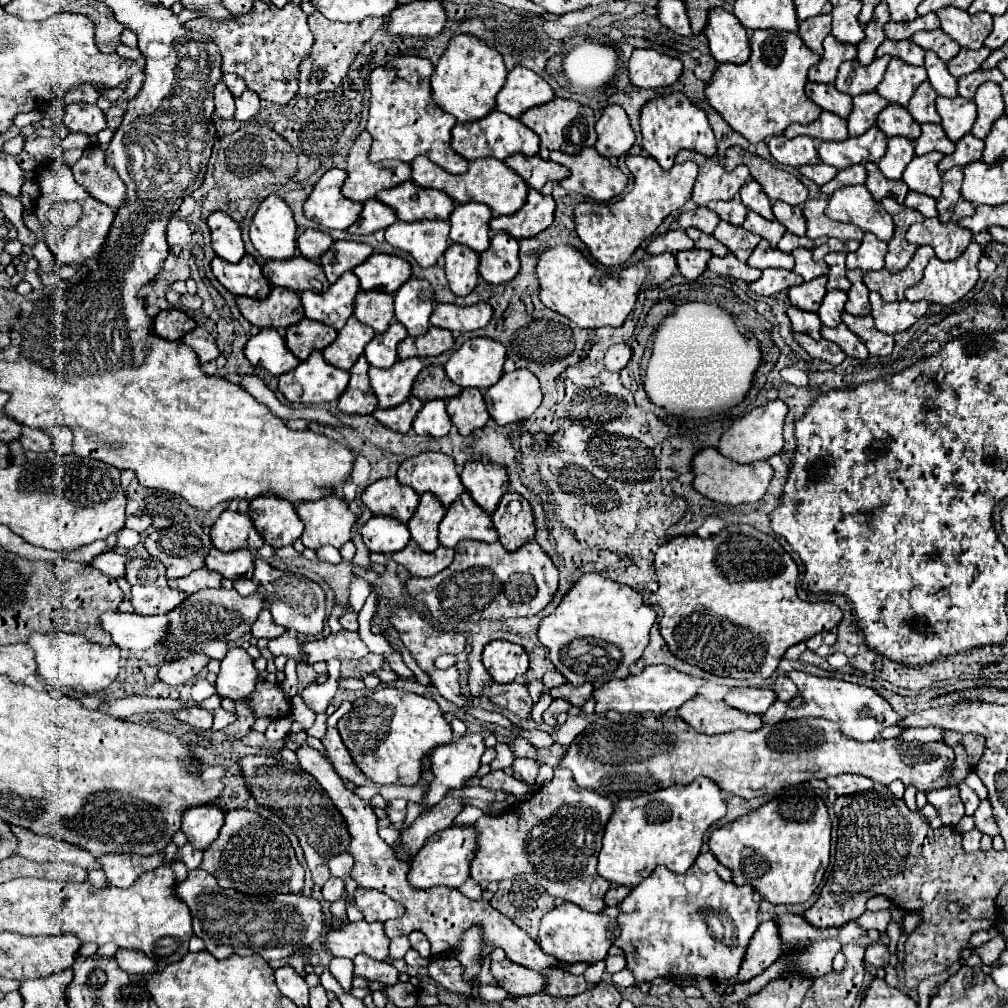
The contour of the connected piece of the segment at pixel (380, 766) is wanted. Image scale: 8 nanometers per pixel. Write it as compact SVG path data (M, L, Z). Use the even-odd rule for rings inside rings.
M394 687L378 689L372 695L356 699L352 709L338 721L338 731L354 763L368 779L380 785L406 787L418 783L422 759L430 755L432 749L454 739L450 723L444 719L436 701Z

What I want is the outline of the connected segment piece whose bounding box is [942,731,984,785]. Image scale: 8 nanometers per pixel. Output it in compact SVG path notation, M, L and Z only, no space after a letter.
M944 731L944 739L956 753L954 761L954 771L952 771L952 783L956 785L966 779L970 769L974 769L982 757L984 751L984 737L978 737L976 733L954 733L954 731Z

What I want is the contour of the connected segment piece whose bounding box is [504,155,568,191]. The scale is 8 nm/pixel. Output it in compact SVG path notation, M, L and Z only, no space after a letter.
M512 155L504 163L536 191L540 191L546 181L562 181L564 177L568 177L568 169L564 169L554 161L544 161L538 155L534 157Z

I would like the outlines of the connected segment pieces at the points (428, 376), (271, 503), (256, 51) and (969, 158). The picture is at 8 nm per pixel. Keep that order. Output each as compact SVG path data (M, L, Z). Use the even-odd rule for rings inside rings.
M430 365L430 367L422 369L412 385L412 395L418 397L420 401L450 399L460 393L462 393L462 389L446 377L442 365Z
M264 495L254 499L250 507L254 511L254 527L274 549L292 545L302 535L302 521L290 501ZM256 509L262 509L262 515L256 515Z
M254 1L252 11L240 17L230 17L222 21L200 17L188 21L186 27L208 35L220 49L222 73L240 75L246 87L254 91L260 99L288 105L296 97L300 63L304 61L304 57L308 57L312 47L312 33L300 7L286 5L284 9L278 9L270 3L266 5L262 1Z
M964 135L958 143L956 143L956 151L952 155L946 155L940 163L938 169L940 173L952 169L952 167L964 167L976 159L982 159L982 149L984 149L984 141L976 139L974 135Z

